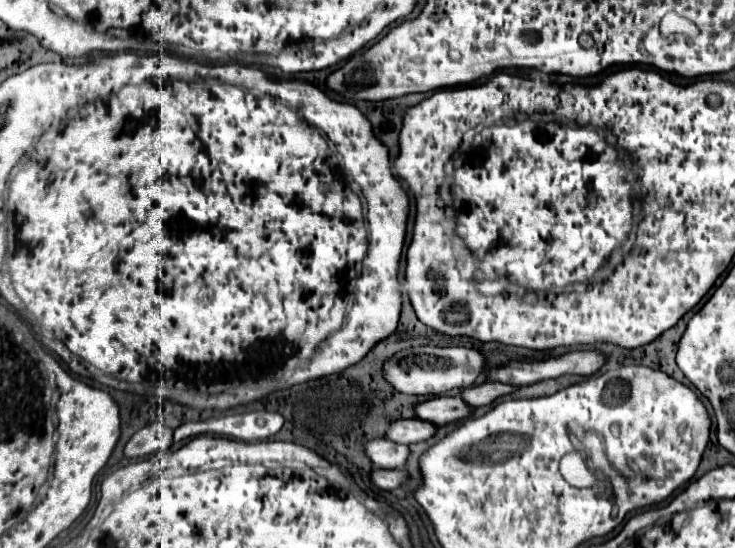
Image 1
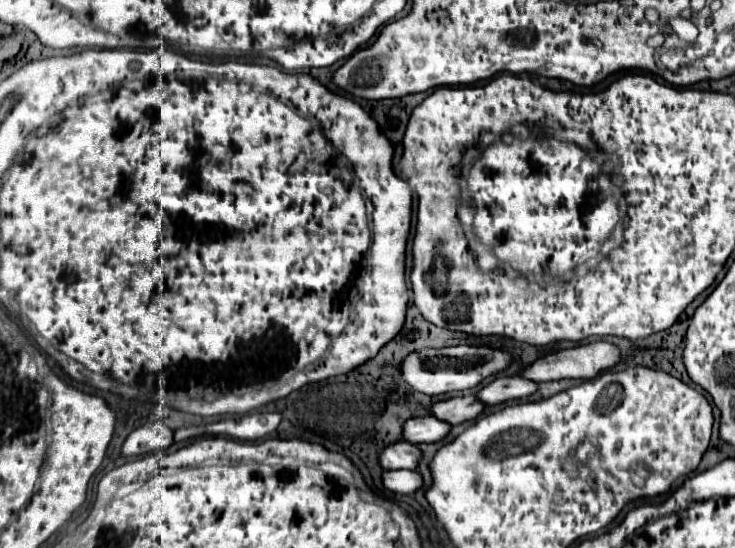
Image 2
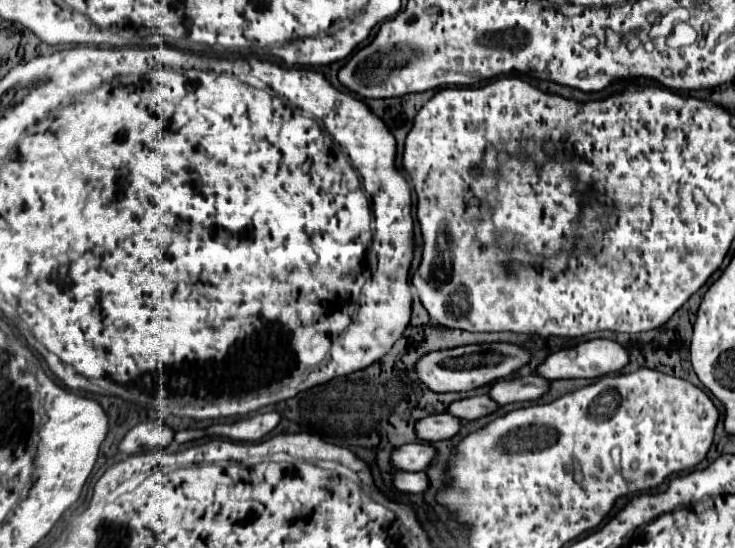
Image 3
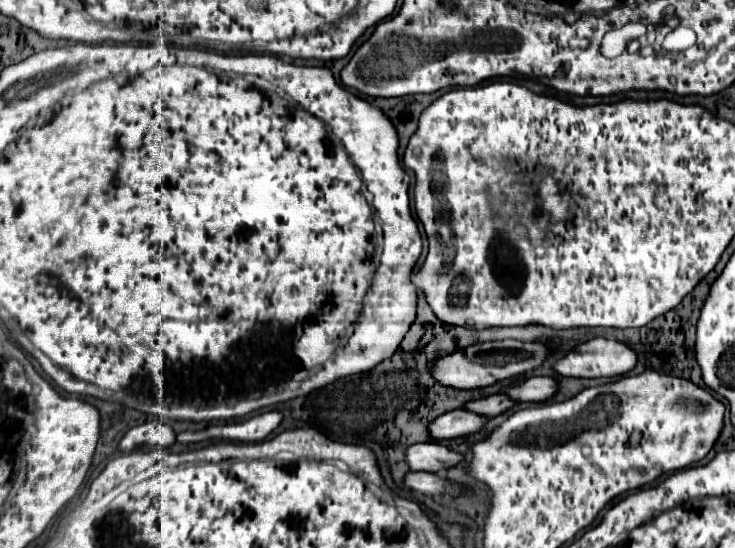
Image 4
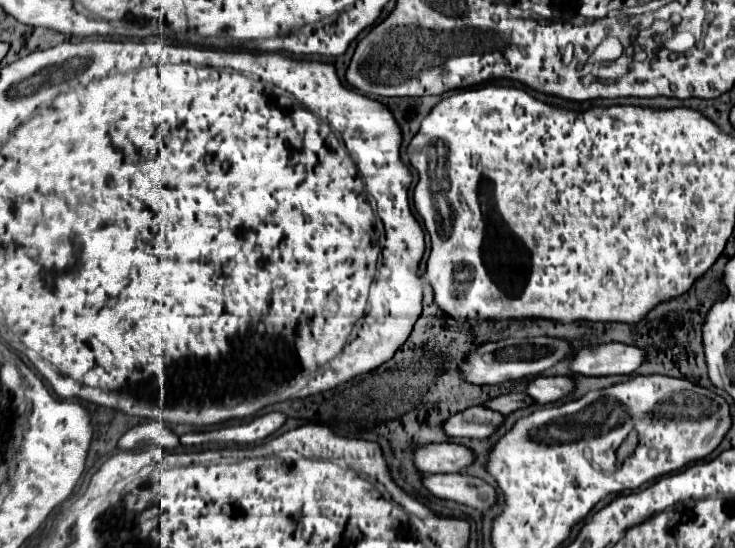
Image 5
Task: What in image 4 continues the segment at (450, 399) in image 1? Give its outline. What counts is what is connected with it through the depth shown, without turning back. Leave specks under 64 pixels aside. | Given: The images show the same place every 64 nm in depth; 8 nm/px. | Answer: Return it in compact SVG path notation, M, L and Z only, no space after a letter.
M494 394L494 396L486 396L486 398L478 398L478 400L470 400L466 402L462 408L468 410L468 412L474 412L474 414L484 414L486 418L492 418L492 416L498 416L500 412L512 408L514 402L508 400L506 396L502 394Z

